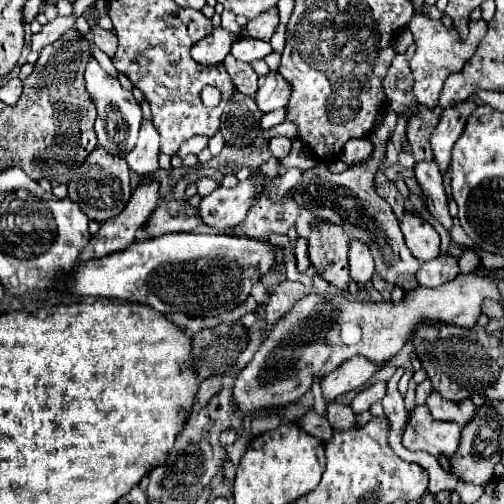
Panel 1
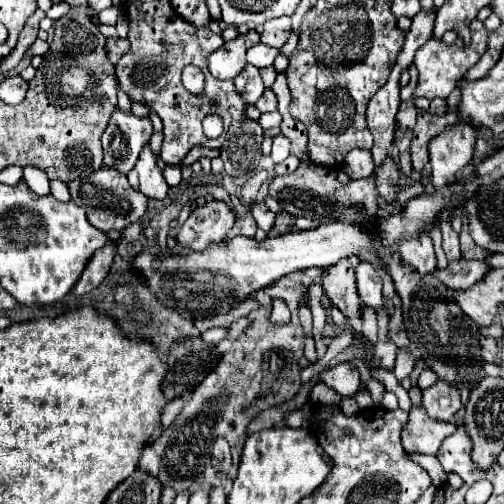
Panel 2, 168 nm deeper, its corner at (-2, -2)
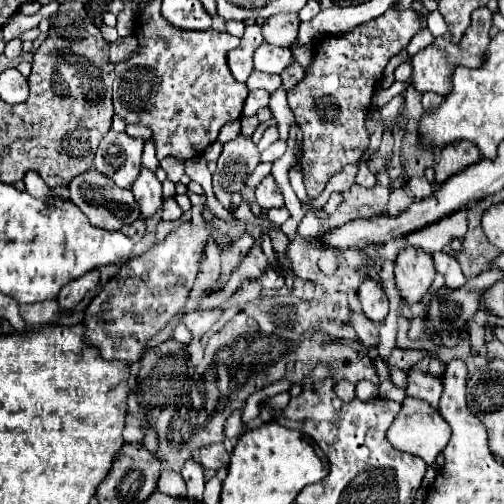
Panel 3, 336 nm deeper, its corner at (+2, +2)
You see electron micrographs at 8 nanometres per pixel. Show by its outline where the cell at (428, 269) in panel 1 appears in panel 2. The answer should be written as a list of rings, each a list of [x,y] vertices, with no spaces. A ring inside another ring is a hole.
[[[458,260],[454,266],[448,266],[446,270],[440,270],[440,280],[452,288],[452,290],[468,290],[474,286],[480,278],[484,278],[492,268],[486,266],[486,262],[470,262],[470,260]]]

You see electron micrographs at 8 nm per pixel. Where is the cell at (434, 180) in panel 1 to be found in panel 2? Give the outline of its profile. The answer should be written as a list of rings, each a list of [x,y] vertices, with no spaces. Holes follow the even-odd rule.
[[[442,218],[440,222],[440,230],[442,230],[442,248],[444,248],[444,254],[448,258],[448,262],[454,262],[454,260],[460,260],[460,244],[458,244],[458,234],[452,230],[450,226],[450,220],[448,218]]]

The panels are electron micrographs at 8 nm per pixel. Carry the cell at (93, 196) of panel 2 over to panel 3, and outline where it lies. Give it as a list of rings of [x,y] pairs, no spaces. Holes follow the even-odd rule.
[[[88,170],[78,174],[70,184],[70,200],[88,216],[88,220],[102,230],[120,230],[124,224],[132,224],[138,216],[138,202],[134,202],[134,196],[130,190],[122,190],[114,186],[112,178],[106,178],[106,174],[98,170]]]

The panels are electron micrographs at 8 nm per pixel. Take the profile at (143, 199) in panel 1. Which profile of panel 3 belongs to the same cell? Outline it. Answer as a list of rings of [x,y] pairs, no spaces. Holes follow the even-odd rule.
[[[90,270],[90,274],[84,274],[82,278],[76,278],[74,282],[68,282],[60,294],[58,294],[58,304],[62,310],[72,310],[84,296],[88,290],[96,288],[100,282],[100,272],[98,270]]]

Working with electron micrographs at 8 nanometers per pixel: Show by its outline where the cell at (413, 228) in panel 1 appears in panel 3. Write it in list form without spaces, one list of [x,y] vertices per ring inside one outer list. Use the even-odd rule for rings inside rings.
[[[404,246],[396,258],[396,286],[408,304],[416,304],[428,292],[434,280],[432,256],[418,246]]]

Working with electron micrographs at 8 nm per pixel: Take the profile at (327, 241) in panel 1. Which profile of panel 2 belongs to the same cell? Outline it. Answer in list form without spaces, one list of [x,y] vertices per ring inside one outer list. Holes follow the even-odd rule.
[[[338,264],[324,268],[324,292],[332,300],[332,304],[346,316],[346,318],[360,318],[362,316],[362,302],[356,292],[356,278],[352,264]]]

